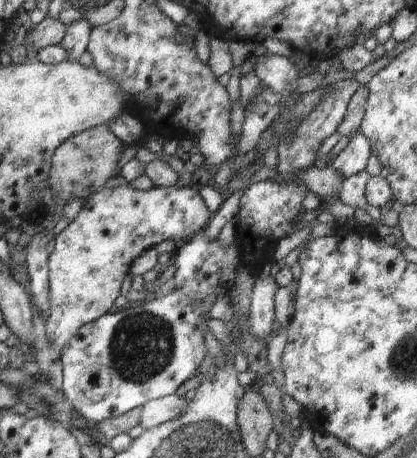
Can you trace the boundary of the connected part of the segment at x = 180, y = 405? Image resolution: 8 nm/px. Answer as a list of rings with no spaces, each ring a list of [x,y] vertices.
[[[177,394],[148,401],[141,407],[139,425],[148,429],[179,419],[188,410],[189,402]]]

